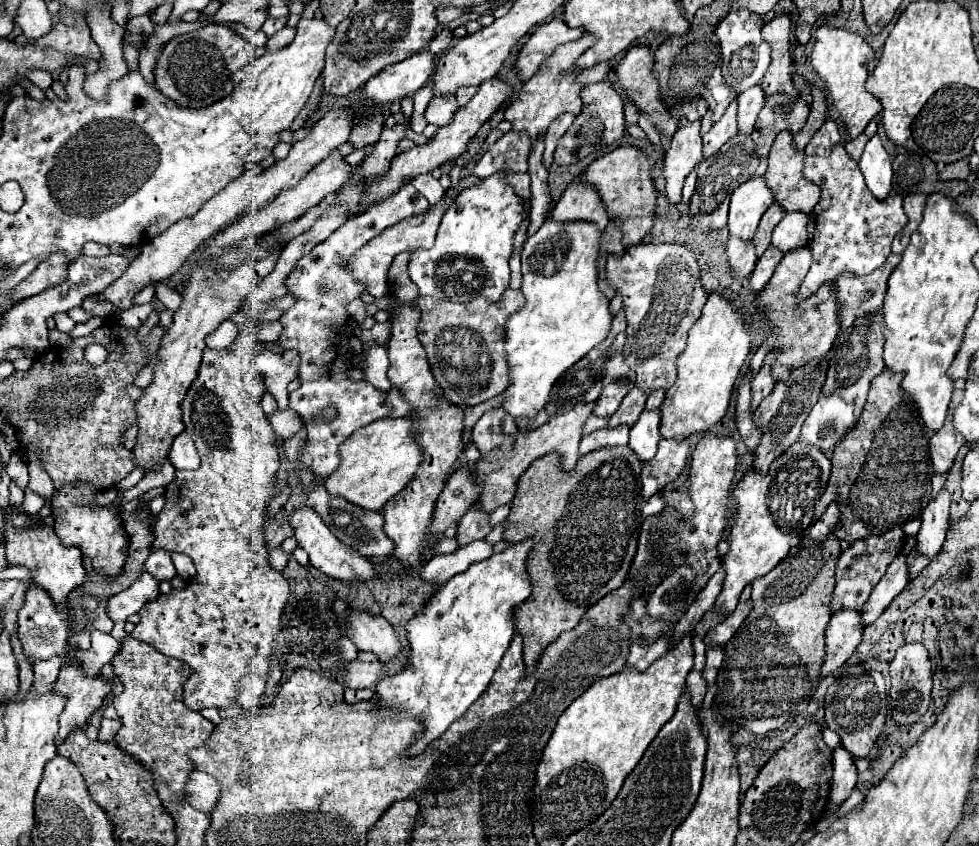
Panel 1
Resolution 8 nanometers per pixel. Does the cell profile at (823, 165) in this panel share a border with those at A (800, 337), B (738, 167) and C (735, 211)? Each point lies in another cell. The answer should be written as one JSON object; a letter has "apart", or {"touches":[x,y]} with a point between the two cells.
{"A":{"touches":[806,275]},"B":"apart","C":"apart"}

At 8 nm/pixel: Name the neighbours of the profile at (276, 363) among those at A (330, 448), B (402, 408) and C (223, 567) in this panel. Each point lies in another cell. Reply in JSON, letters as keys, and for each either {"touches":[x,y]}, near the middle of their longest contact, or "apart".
{"A":{"touches":[298,365]},"B":"apart","C":{"touches":[254,361]}}

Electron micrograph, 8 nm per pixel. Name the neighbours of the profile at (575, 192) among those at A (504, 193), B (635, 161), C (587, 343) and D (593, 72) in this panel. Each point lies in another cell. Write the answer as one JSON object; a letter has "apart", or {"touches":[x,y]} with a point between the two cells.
{"A":"apart","B":{"touches":[599,195]},"C":{"touches":[575,220]},"D":"apart"}

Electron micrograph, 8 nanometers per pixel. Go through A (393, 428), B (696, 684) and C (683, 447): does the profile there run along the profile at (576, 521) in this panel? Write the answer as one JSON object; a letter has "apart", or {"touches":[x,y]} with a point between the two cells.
{"A":"apart","B":"apart","C":{"touches":[641,482]}}

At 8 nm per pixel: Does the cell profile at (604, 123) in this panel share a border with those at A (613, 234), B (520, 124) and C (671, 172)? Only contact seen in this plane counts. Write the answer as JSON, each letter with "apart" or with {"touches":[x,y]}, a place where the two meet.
{"A":"apart","B":{"touches":[581,100]},"C":"apart"}

